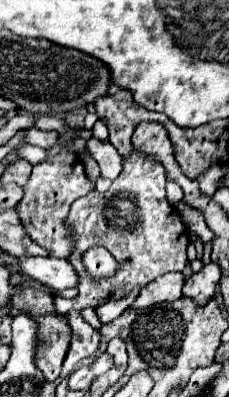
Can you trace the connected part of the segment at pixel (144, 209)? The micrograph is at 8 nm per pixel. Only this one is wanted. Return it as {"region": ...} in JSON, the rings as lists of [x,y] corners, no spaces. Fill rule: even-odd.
{"region":[[[130,154],[124,160],[120,176],[112,182],[110,190],[98,192],[90,190],[90,194],[72,202],[70,214],[66,218],[66,228],[70,230],[74,240],[74,250],[70,254],[70,262],[78,272],[78,296],[62,298],[54,296],[56,314],[64,316],[68,310],[82,310],[86,306],[98,308],[108,300],[120,300],[128,296],[136,286],[144,288],[154,278],[166,272],[182,272],[188,264],[186,246],[190,242],[188,230],[182,224],[176,210],[166,200],[164,182],[166,170],[162,170],[162,162],[154,162],[154,158],[142,158],[142,154]],[[90,246],[106,246],[106,249],[120,262],[114,278],[92,280],[84,266],[80,264],[80,252]]]}

